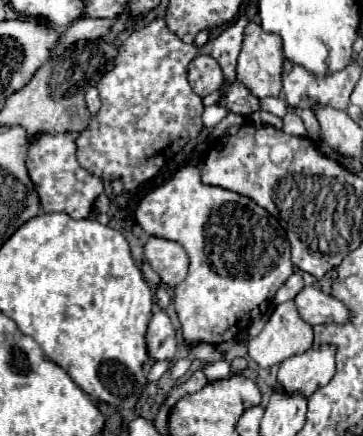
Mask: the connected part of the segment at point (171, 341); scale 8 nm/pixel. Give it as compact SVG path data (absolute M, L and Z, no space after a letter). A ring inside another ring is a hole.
M158 311L152 315L146 339L148 339L148 355L152 355L154 361L174 357L174 353L176 353L176 331L174 331L172 321L166 315L166 311Z

